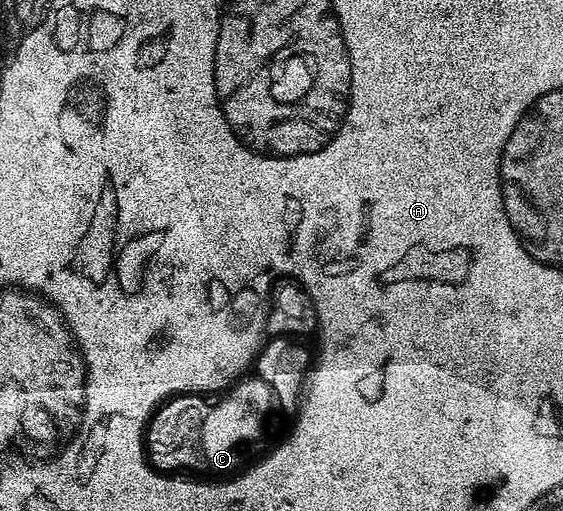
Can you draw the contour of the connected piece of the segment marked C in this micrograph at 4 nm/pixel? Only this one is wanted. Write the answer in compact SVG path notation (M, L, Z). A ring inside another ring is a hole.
M272 273L268 289L264 289L264 305L260 305L260 337L256 337L256 349L244 361L238 378L240 397L219 401L219 396L205 395L204 389L171 389L164 397L156 397L144 425L140 425L140 461L144 461L144 469L160 481L184 481L184 485L204 485L204 489L228 489L228 485L244 481L248 473L256 473L264 461L272 461L296 437L300 417L304 417L304 401L308 401L308 381L320 369L320 357L324 357L324 321L320 321L320 305L316 305L312 289L296 273ZM274 309L276 325L270 324ZM256 373L272 373L272 389Z

